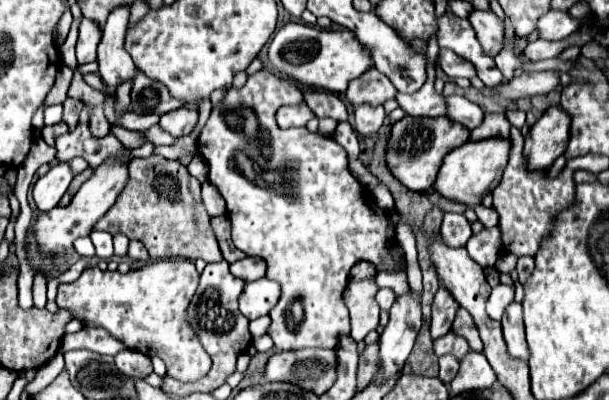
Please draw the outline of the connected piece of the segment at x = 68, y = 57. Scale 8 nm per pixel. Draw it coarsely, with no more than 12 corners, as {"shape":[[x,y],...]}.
{"shape":[[78,24],[70,26],[66,42],[60,46],[64,66],[76,66],[74,46],[78,40]]}

